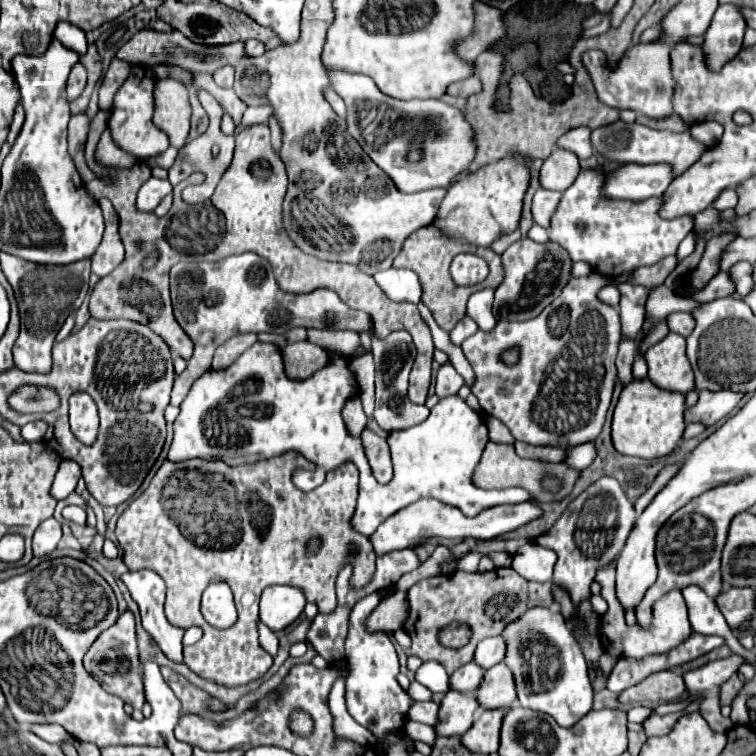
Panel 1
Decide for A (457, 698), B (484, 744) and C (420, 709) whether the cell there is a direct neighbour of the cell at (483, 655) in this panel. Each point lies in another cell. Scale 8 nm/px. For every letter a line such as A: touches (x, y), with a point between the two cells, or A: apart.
A: apart
B: apart
C: apart

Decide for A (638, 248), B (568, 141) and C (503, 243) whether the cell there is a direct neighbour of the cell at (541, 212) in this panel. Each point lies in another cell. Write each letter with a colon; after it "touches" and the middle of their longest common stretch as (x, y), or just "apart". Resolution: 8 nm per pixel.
A: touches (554, 210)
B: apart
C: apart

